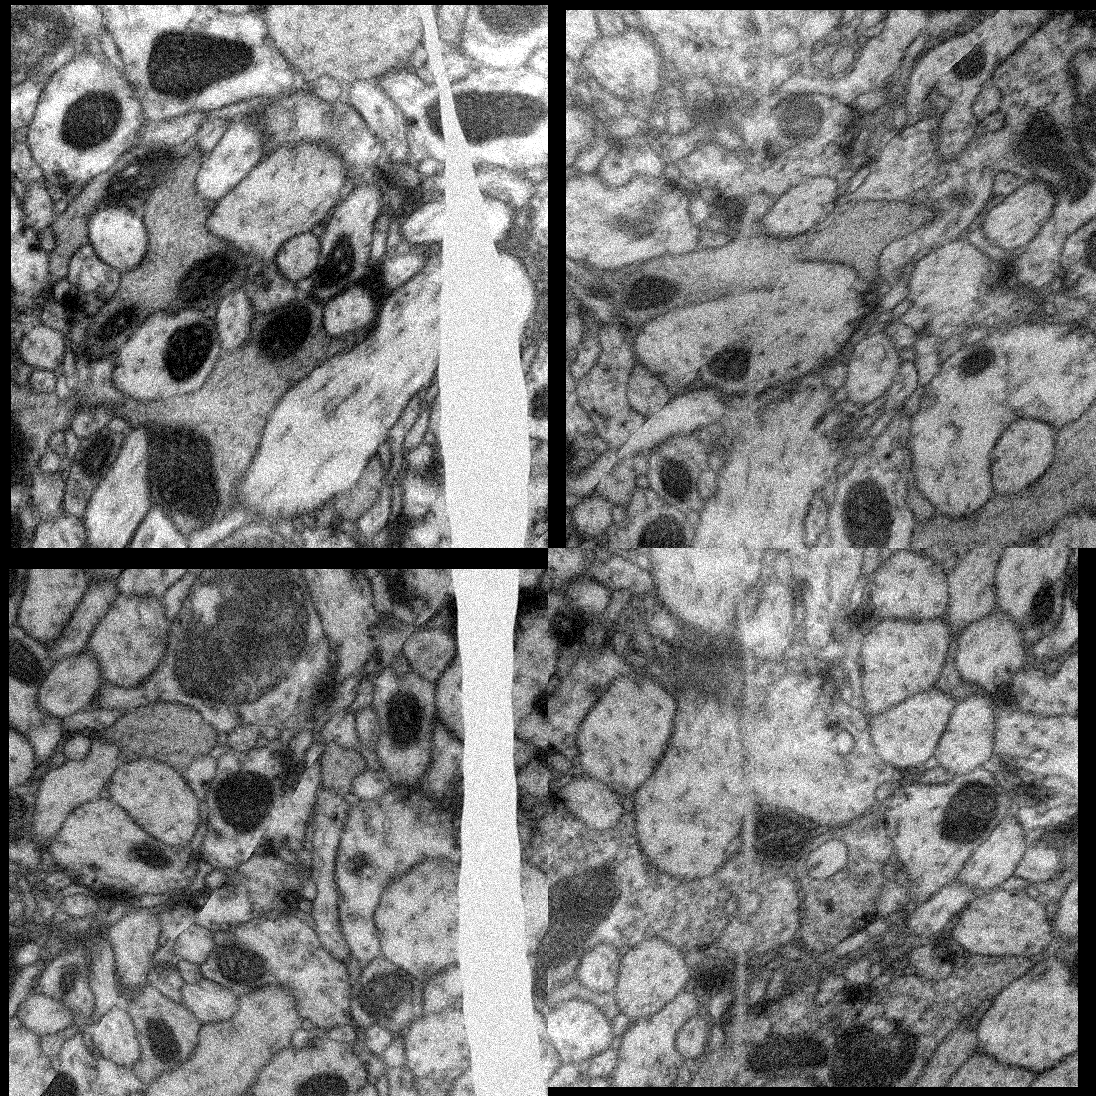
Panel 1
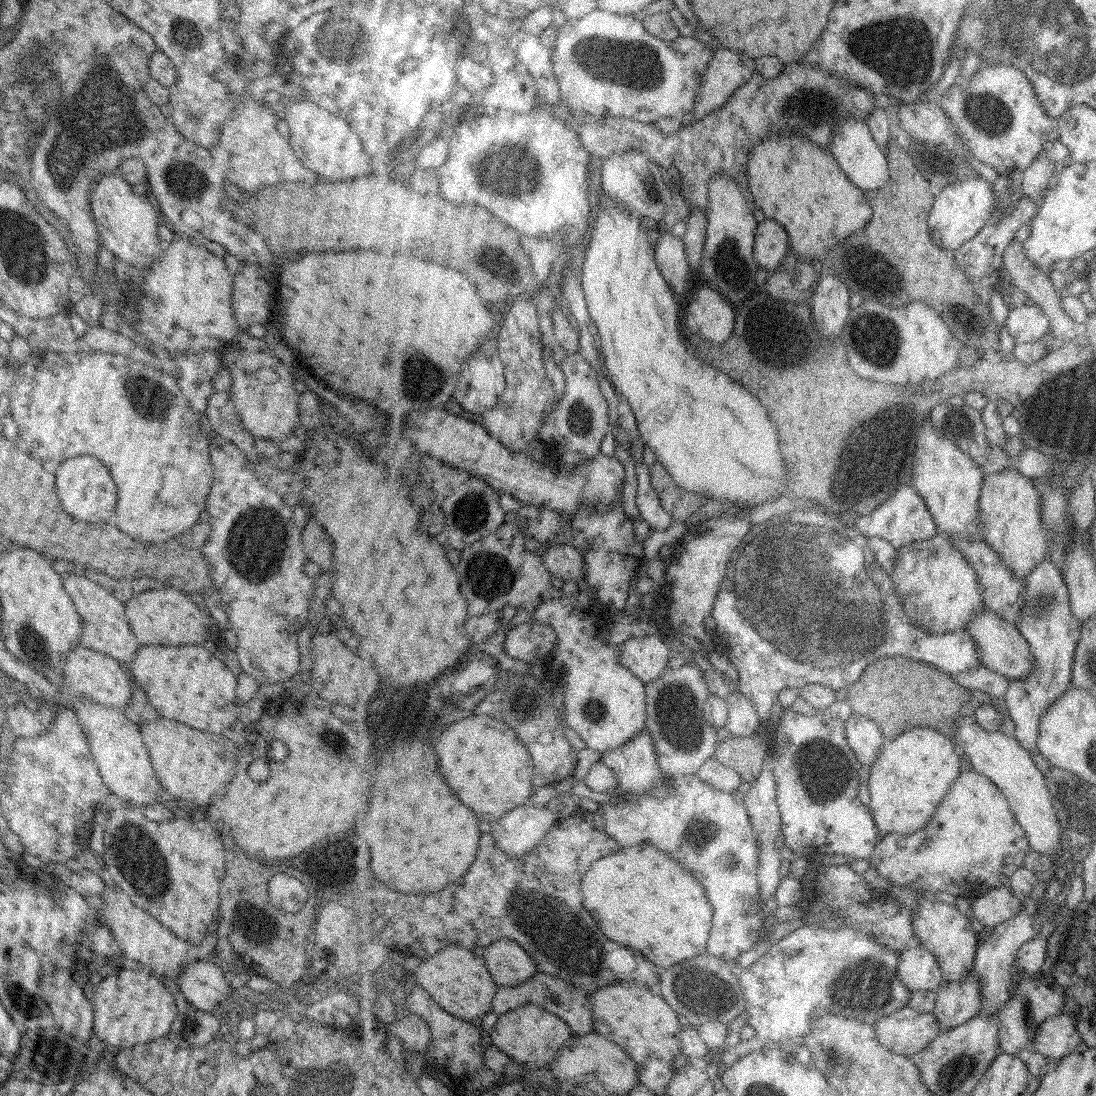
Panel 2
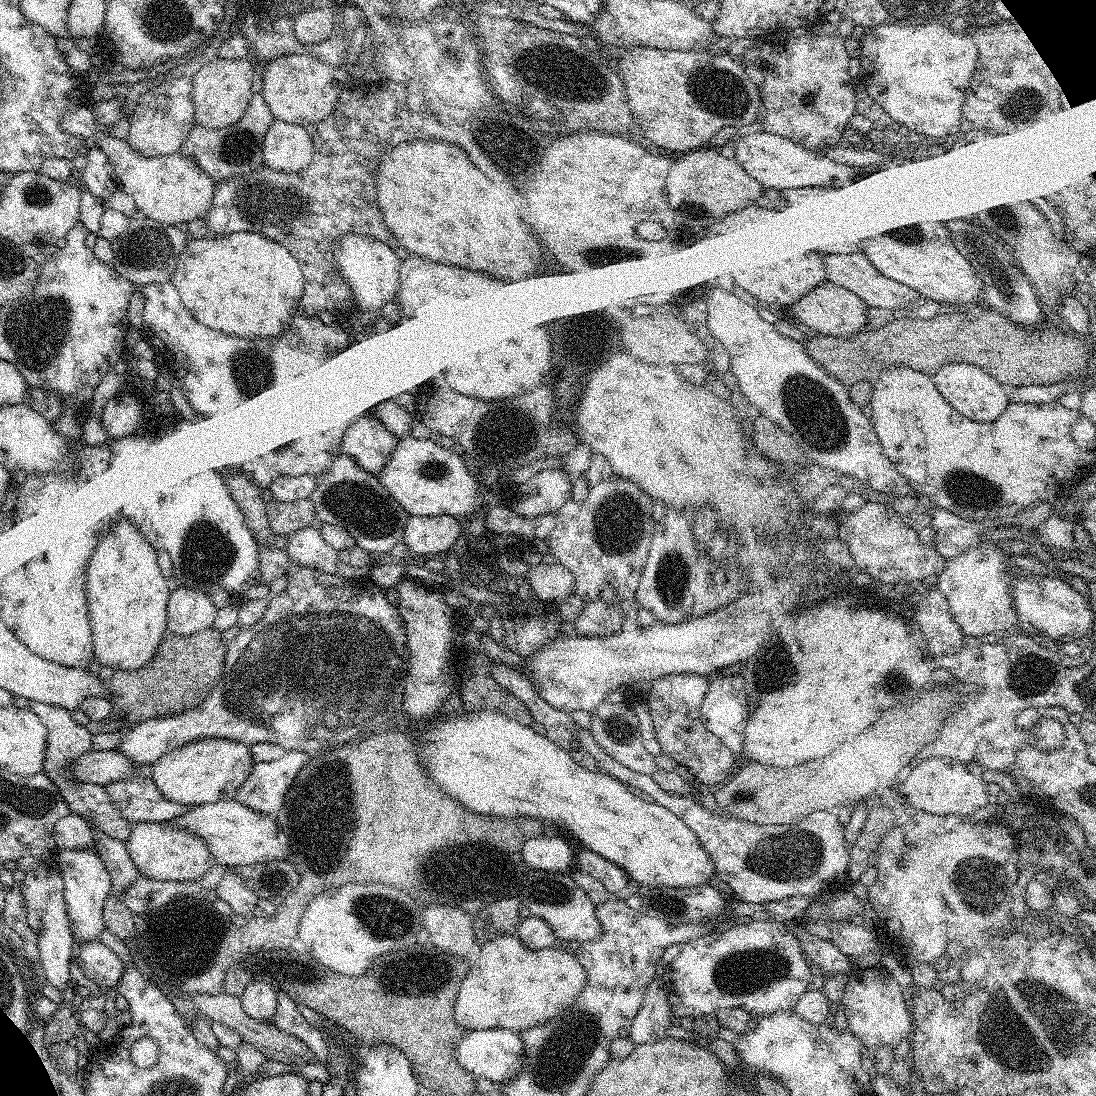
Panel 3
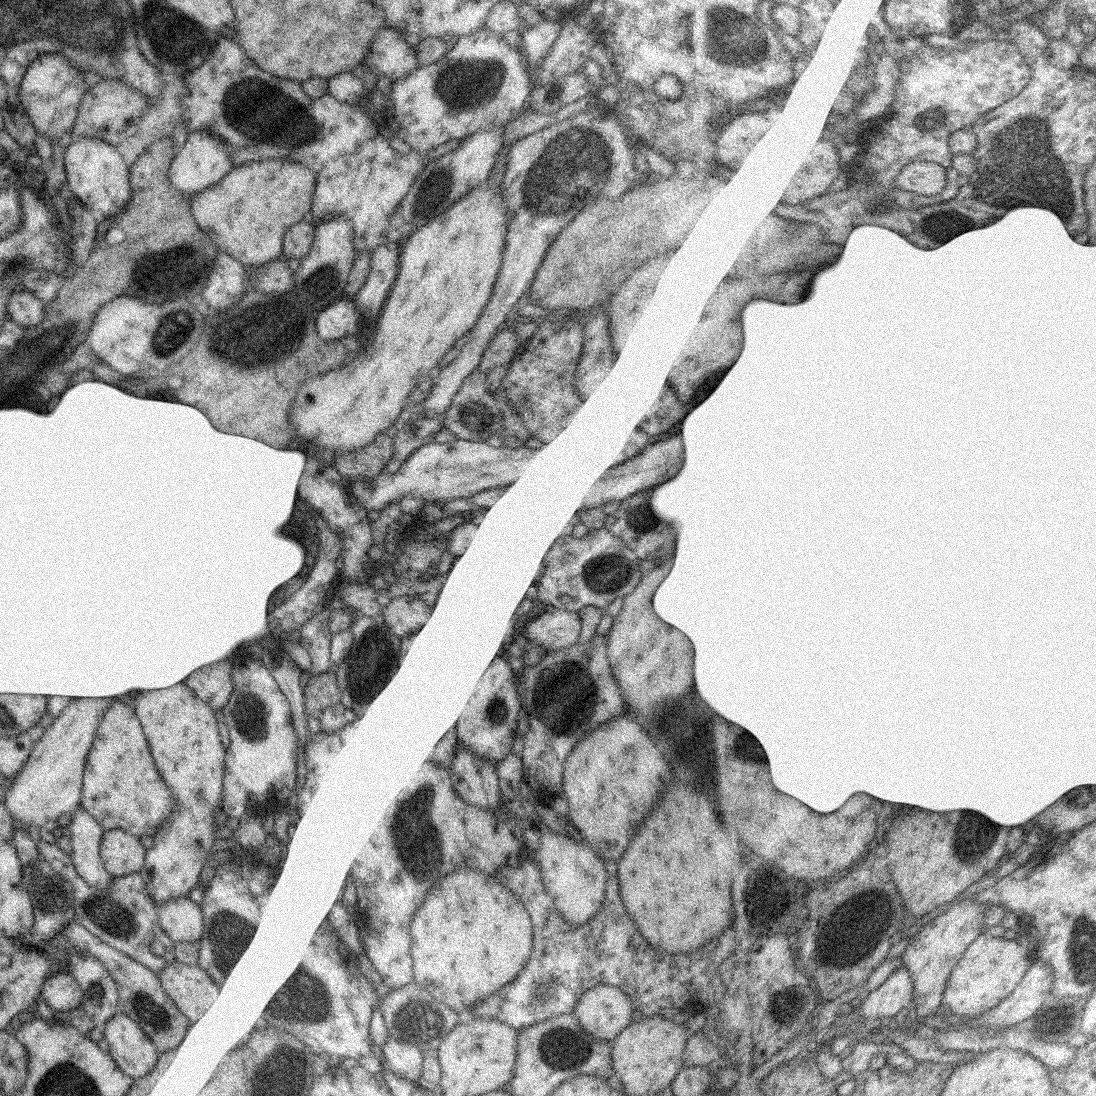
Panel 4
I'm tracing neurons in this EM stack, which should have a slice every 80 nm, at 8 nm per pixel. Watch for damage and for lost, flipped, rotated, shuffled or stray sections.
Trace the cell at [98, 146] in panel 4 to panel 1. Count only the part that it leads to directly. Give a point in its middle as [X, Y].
[118, 236]

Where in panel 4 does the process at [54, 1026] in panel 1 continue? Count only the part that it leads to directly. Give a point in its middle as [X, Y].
[61, 992]

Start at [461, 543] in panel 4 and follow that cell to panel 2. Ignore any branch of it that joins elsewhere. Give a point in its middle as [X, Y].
[564, 562]

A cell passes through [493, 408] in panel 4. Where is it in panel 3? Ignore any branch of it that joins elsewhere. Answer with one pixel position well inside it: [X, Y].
[615, 731]

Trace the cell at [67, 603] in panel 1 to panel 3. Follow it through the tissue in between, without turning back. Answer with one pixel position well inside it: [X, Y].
[163, 854]

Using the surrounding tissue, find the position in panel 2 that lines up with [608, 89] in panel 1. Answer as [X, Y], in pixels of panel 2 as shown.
[531, 12]

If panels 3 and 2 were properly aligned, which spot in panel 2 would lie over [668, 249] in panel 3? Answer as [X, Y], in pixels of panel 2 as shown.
[276, 726]

